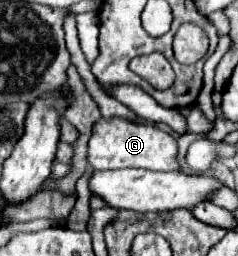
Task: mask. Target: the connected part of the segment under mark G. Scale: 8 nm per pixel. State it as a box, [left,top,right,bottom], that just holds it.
[88,118,180,170]

